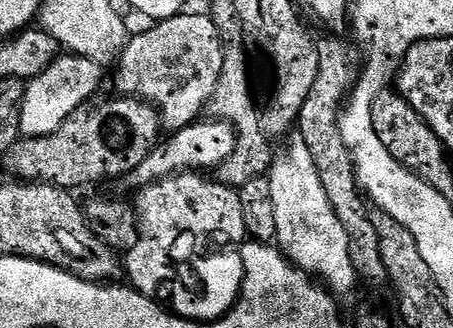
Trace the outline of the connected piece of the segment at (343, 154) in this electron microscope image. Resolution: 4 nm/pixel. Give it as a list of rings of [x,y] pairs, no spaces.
[[[325,41],[322,45],[320,42],[316,46],[315,55],[319,59],[319,72],[317,72],[315,79],[315,87],[311,87],[311,91],[299,111],[295,129],[303,139],[303,143],[307,143],[307,151],[311,151],[311,160],[315,163],[315,171],[319,171],[319,180],[323,183],[323,191],[327,191],[327,199],[330,201],[331,207],[335,207],[335,215],[339,215],[339,223],[343,223],[343,231],[347,231],[351,263],[355,267],[358,278],[362,282],[370,281],[373,285],[382,284],[384,286],[388,282],[389,276],[381,262],[379,235],[373,226],[370,208],[368,210],[365,207],[367,203],[358,186],[357,176],[353,170],[353,160],[347,151],[347,143],[343,143],[343,135],[337,131],[337,124],[341,121],[343,112],[343,102],[355,88],[355,69],[353,73],[353,65],[349,62],[349,53],[337,41]]]

